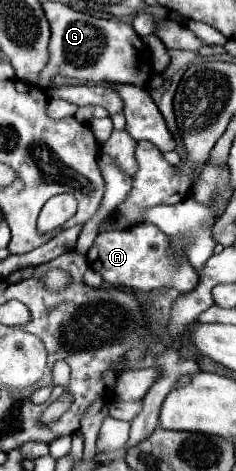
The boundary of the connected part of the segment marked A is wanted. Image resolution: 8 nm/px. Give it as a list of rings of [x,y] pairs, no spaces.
[[[140,222],[126,230],[100,232],[94,246],[86,254],[90,268],[102,274],[104,282],[116,288],[132,288],[138,292],[174,286],[182,294],[190,294],[198,286],[198,274],[190,266],[188,258],[176,254],[170,248],[170,238],[154,224]]]

